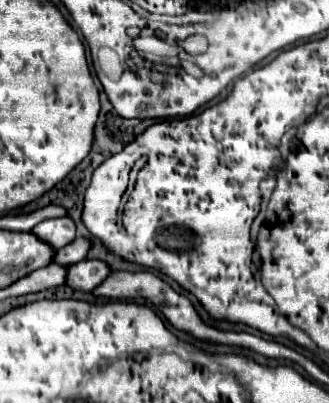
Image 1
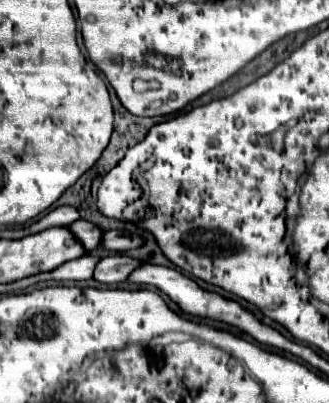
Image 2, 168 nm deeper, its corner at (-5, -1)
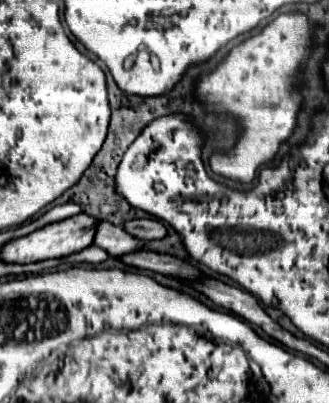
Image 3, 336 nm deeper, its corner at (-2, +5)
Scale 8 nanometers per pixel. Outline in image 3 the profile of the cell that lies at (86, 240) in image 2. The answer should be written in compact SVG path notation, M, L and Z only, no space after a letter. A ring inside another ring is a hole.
M100 221L96 225L96 237L94 237L94 245L102 247L108 255L112 257L120 257L120 253L130 253L142 247L142 241L130 237L122 227L112 225L108 221Z

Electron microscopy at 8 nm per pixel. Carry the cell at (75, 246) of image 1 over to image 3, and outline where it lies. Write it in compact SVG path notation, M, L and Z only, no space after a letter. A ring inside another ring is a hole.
M134 219L134 221L126 221L122 227L128 235L140 241L154 241L166 235L166 227L158 219Z

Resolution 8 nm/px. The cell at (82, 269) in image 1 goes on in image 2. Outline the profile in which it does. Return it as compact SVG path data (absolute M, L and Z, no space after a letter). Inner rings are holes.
M109 255L105 259L99 261L99 265L95 267L95 279L107 285L115 285L115 283L123 283L135 269L139 269L143 265L143 261L133 259L129 255Z

